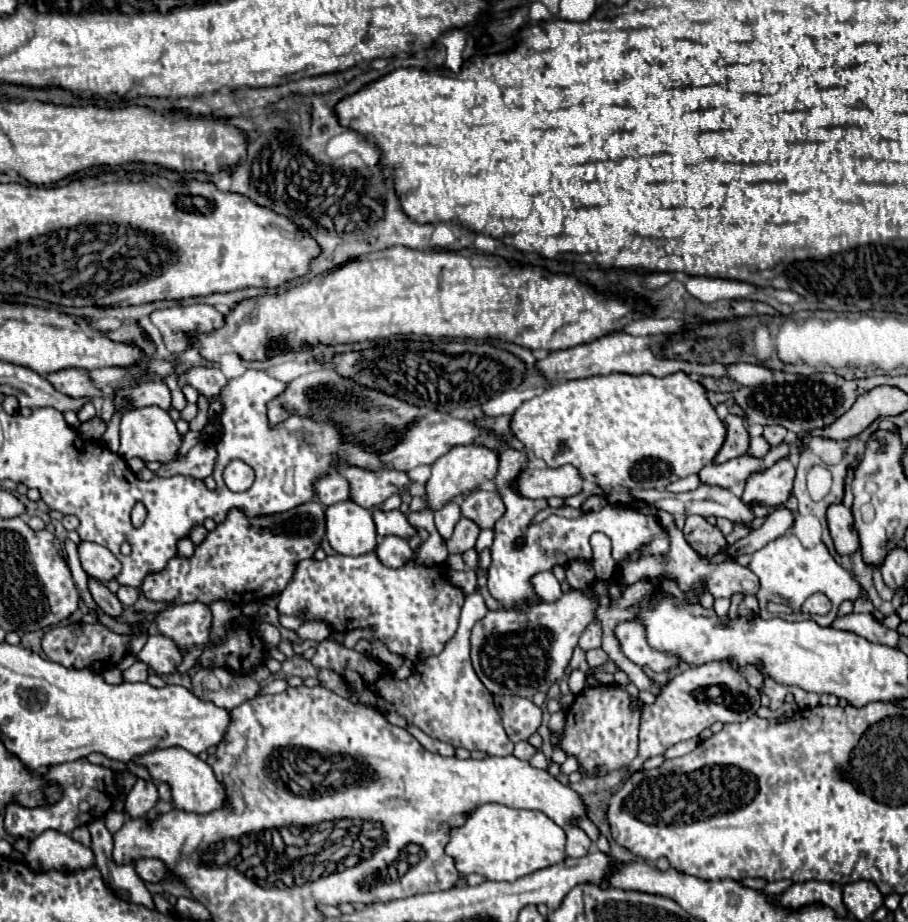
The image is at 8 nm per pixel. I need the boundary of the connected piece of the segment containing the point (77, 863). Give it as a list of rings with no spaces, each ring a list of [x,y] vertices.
[[[48,830],[30,842],[26,864],[32,868],[32,872],[74,872],[78,868],[92,866],[94,854],[90,848],[72,840],[68,834]]]

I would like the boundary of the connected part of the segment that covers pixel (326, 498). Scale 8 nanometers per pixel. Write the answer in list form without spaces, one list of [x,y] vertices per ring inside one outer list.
[[[338,472],[326,474],[324,478],[316,480],[314,486],[316,486],[316,494],[320,496],[320,502],[324,506],[332,506],[332,504],[338,504],[338,502],[352,500],[352,496],[350,496],[350,484]]]

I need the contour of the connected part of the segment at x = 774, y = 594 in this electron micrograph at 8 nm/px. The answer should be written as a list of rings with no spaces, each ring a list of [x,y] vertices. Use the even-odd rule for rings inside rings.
[[[786,534],[780,536],[772,542],[768,542],[762,550],[748,554],[748,556],[738,556],[738,564],[750,568],[758,578],[760,578],[760,590],[758,590],[758,602],[760,602],[760,616],[782,616],[786,620],[812,620],[818,622],[820,626],[830,626],[834,622],[834,616],[838,614],[838,606],[844,600],[856,600],[860,594],[860,584],[854,578],[852,572],[844,570],[842,566],[836,564],[836,560],[830,556],[830,552],[826,550],[826,546],[820,542],[814,548],[804,548],[800,544],[800,540],[794,534]],[[812,594],[826,594],[832,602],[832,608],[826,616],[812,616],[812,614],[804,614],[800,612],[800,606],[804,604],[804,600]],[[768,602],[776,602],[776,604],[786,604],[792,608],[792,614],[772,614],[766,610]]]

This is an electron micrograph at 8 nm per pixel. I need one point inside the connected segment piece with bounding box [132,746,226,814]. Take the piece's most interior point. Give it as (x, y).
(196, 789)

